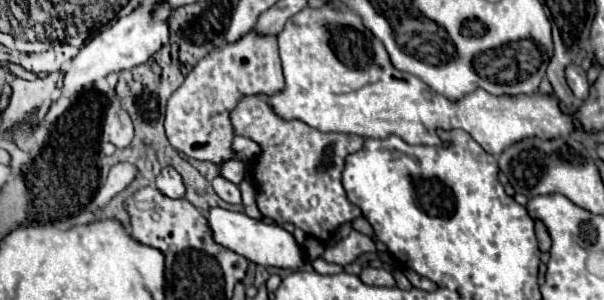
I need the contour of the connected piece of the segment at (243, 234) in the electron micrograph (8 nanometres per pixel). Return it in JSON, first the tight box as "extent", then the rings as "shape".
{"extent":[208,207,304,269],"shape":[[[214,207],[208,211],[208,223],[214,233],[214,239],[220,245],[232,249],[234,253],[246,257],[248,261],[252,261],[256,265],[278,267],[278,269],[300,269],[304,265],[304,255],[302,255],[300,245],[296,243],[294,235],[276,223],[262,223],[262,221],[250,219],[244,213],[226,211],[220,207]]]}

